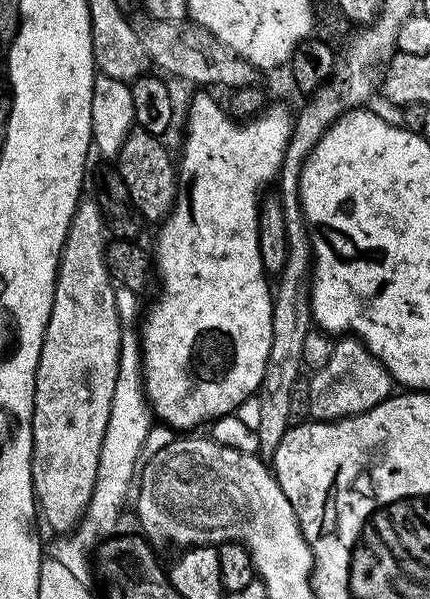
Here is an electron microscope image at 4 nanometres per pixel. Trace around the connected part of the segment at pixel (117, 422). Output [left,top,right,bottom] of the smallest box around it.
[51,286,155,580]

